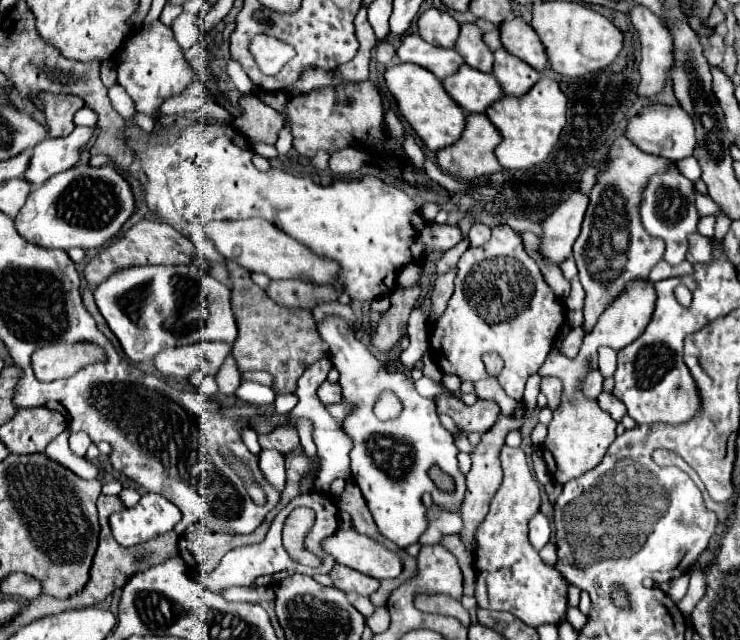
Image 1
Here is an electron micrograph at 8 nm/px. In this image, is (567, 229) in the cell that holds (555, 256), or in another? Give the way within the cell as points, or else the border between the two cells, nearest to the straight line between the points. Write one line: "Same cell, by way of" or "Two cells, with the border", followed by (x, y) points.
Same cell, by way of (565, 243)

